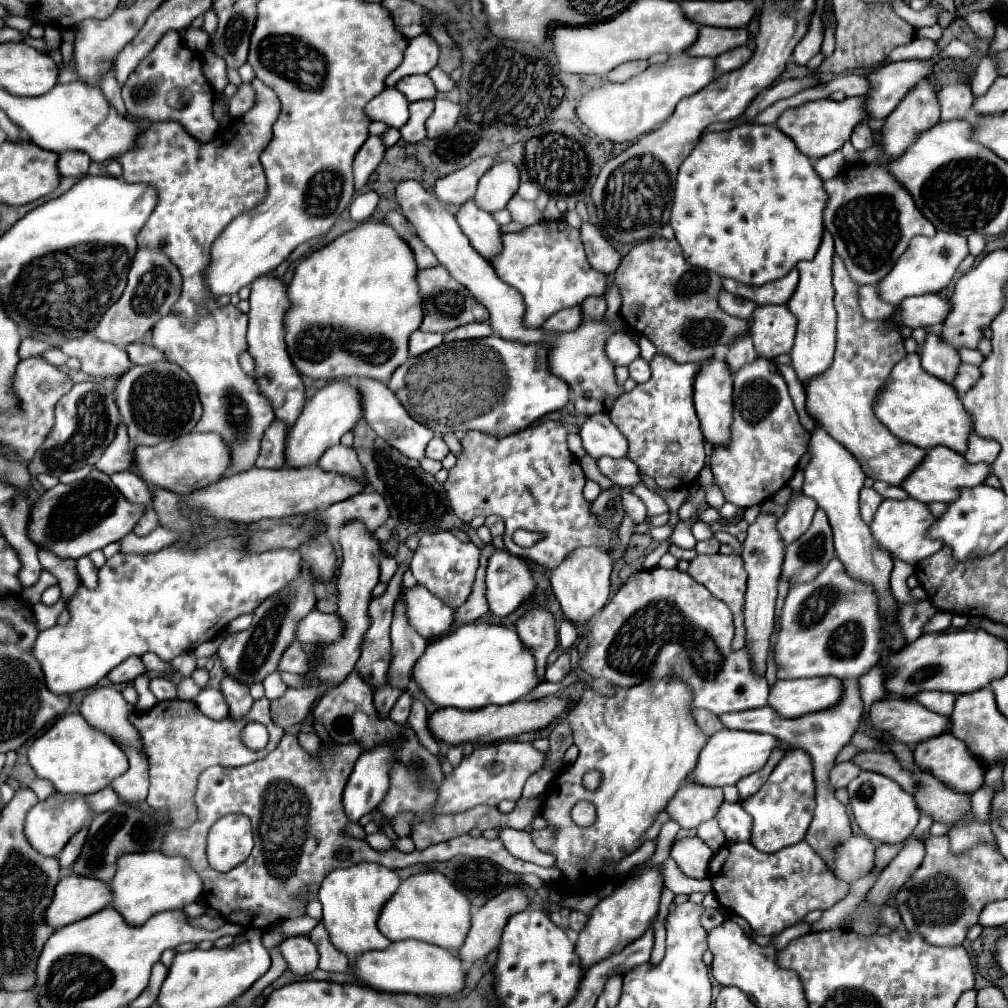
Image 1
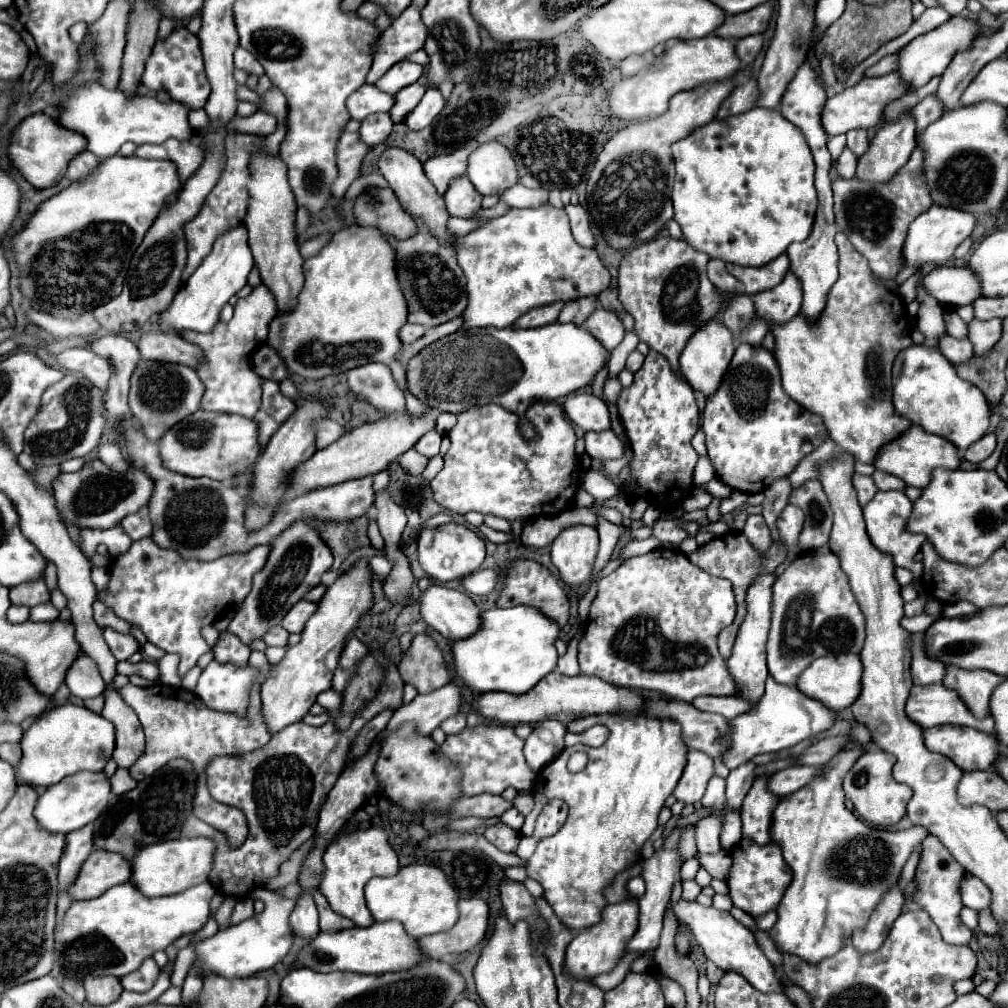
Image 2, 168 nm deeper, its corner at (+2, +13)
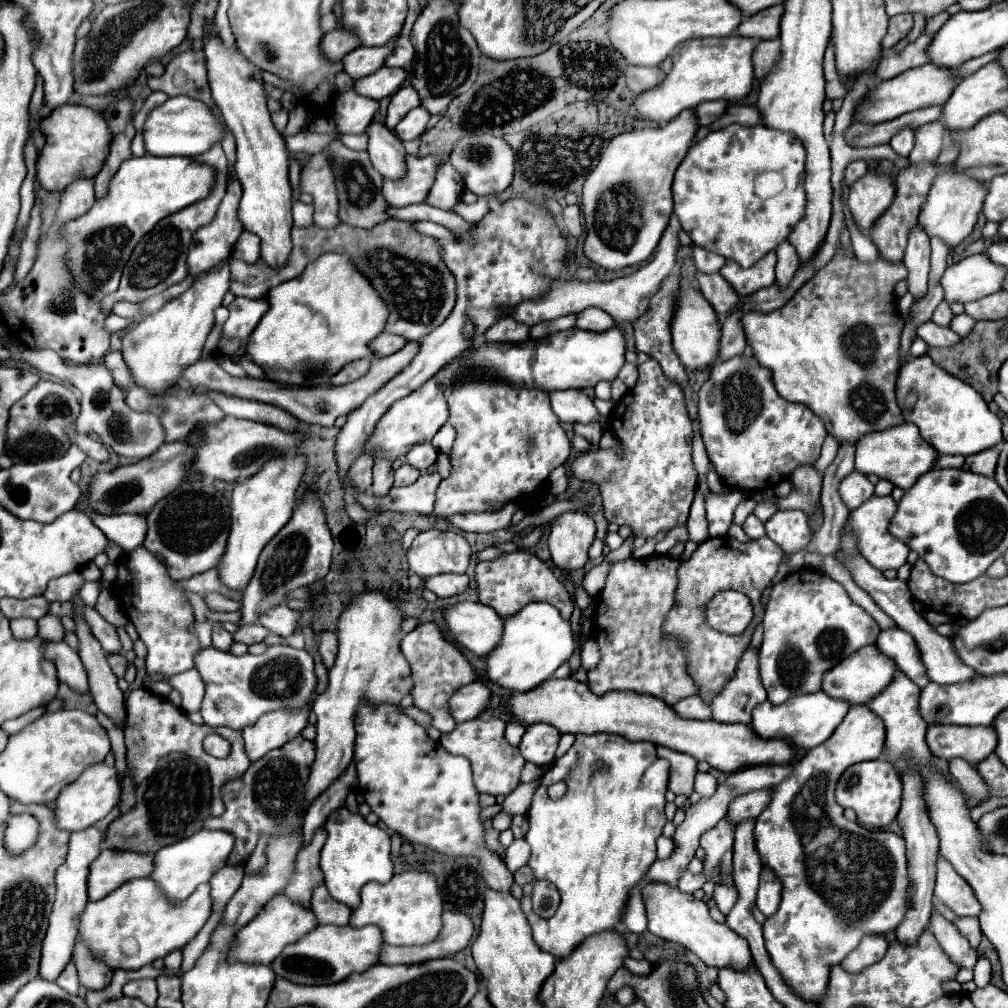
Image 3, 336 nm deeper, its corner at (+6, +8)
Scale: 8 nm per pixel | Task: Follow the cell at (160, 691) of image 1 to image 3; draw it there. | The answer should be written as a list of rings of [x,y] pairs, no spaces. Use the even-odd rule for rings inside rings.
[[[107,654],[107,662],[109,662],[111,670],[115,672],[115,676],[123,678],[125,668],[127,668],[127,660],[125,660],[125,656],[121,656],[121,654]]]

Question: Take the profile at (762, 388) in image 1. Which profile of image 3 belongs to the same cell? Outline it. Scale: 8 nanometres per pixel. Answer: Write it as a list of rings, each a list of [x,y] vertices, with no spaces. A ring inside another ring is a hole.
[[[735,356],[727,362],[713,366],[709,380],[699,388],[697,408],[699,408],[701,434],[703,434],[709,460],[715,464],[723,484],[735,490],[741,490],[745,494],[755,494],[755,492],[773,488],[779,482],[787,480],[793,468],[801,464],[813,464],[819,458],[821,444],[827,436],[825,424],[811,408],[807,408],[805,404],[785,402],[777,394],[771,380],[771,372],[767,368],[761,368],[755,360],[751,360],[751,366],[745,374],[743,356]]]

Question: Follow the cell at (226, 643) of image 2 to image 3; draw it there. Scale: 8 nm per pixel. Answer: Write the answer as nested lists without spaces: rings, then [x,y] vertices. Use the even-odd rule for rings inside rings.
[[[215,622],[213,624],[213,648],[227,652],[231,644],[233,644],[233,636],[223,628],[221,622]]]

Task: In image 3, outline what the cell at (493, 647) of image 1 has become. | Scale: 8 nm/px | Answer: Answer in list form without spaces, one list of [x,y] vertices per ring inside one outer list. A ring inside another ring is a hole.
[[[531,602],[521,612],[505,618],[501,644],[487,656],[487,678],[511,692],[529,692],[565,664],[575,652],[575,640],[569,620],[547,602]]]

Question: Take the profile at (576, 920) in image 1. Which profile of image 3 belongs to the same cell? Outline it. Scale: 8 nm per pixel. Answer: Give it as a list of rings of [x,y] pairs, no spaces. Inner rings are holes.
[[[577,734],[577,740],[575,744],[563,755],[559,760],[553,762],[553,766],[549,768],[547,774],[543,774],[543,784],[539,786],[539,790],[535,792],[533,796],[533,804],[529,808],[529,830],[525,834],[525,840],[529,842],[531,846],[531,858],[529,858],[529,866],[533,868],[533,876],[537,880],[549,880],[557,886],[559,894],[561,894],[561,904],[555,912],[553,918],[545,920],[545,918],[539,918],[533,910],[531,910],[531,884],[525,884],[523,886],[523,898],[521,898],[521,908],[523,912],[527,914],[527,920],[529,920],[529,926],[533,928],[533,940],[537,942],[537,946],[549,954],[553,954],[555,958],[565,958],[569,956],[585,938],[593,936],[593,934],[601,934],[601,932],[617,932],[619,930],[619,924],[621,924],[621,914],[625,910],[625,904],[629,900],[629,892],[639,886],[649,870],[649,866],[655,862],[657,854],[655,854],[655,840],[661,836],[661,830],[667,822],[665,818],[665,812],[663,812],[663,806],[665,806],[665,790],[667,790],[667,780],[669,780],[669,762],[667,760],[661,760],[657,758],[655,754],[655,746],[651,742],[629,742],[625,740],[623,736],[613,736],[613,734],[593,734],[593,736],[581,736]],[[601,760],[605,764],[605,770],[603,772],[595,772],[593,770],[593,764]],[[563,780],[567,784],[567,794],[561,798],[561,800],[551,800],[547,796],[547,786],[555,784]]]

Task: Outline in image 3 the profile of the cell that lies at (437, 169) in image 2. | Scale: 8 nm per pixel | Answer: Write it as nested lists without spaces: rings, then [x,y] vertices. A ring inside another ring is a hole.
[[[405,156],[407,172],[399,180],[385,178],[381,194],[385,196],[385,202],[389,206],[409,206],[419,204],[429,194],[429,188],[433,186],[433,172],[437,170],[437,158],[435,156]]]

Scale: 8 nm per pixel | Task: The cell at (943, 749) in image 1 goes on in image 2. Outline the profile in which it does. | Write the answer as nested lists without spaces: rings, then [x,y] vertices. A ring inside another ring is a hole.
[[[945,725],[923,731],[929,751],[949,757],[961,771],[987,769],[999,755],[999,741],[973,727]]]

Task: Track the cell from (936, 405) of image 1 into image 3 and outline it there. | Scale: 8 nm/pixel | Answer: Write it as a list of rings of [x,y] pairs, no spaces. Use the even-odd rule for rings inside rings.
[[[929,356],[911,358],[897,376],[897,402],[905,422],[913,422],[939,454],[971,456],[1003,442],[1003,424],[969,384],[947,376]]]

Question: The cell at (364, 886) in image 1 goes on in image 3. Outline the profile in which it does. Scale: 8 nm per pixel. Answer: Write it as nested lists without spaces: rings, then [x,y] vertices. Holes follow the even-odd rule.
[[[341,806],[333,810],[325,822],[327,840],[321,850],[321,870],[325,874],[325,886],[329,894],[347,904],[349,908],[355,908],[359,904],[359,890],[367,882],[389,882],[393,876],[393,862],[391,862],[391,838],[389,834],[379,828],[365,822],[361,814],[349,812],[347,806]]]

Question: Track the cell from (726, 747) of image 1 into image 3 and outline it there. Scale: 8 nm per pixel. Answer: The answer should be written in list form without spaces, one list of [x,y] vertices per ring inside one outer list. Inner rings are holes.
[[[815,692],[809,696],[795,696],[793,700],[787,700],[781,706],[773,706],[769,704],[769,700],[765,700],[763,704],[755,708],[751,726],[761,738],[781,738],[787,742],[795,742],[795,746],[799,748],[811,750],[823,744],[835,732],[835,728],[841,724],[849,708],[851,704],[847,700],[831,698],[825,692]]]

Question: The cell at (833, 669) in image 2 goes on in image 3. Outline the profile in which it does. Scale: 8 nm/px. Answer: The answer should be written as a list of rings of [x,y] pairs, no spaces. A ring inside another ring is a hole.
[[[871,644],[871,646],[855,650],[841,664],[837,664],[837,668],[829,670],[823,680],[823,692],[827,692],[833,698],[849,700],[851,704],[859,704],[859,702],[867,704],[869,700],[873,700],[879,692],[883,692],[893,682],[897,670],[899,668],[897,668],[895,660],[885,656],[875,644]]]

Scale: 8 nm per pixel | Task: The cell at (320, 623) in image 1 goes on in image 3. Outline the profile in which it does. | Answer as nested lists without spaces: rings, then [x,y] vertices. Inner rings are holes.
[[[279,604],[265,614],[259,616],[259,624],[265,626],[269,632],[275,632],[283,638],[291,636],[299,624],[299,612],[291,610],[287,604]]]

